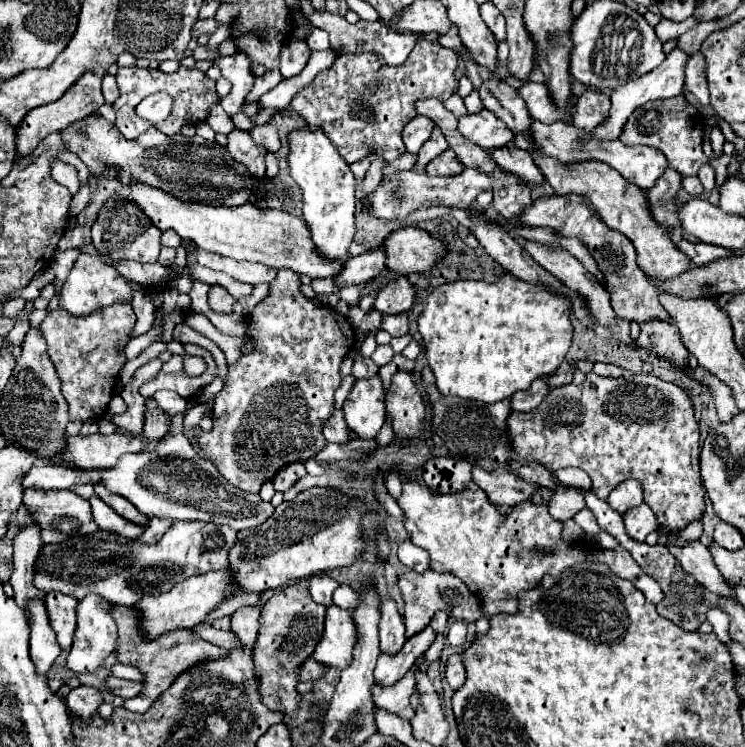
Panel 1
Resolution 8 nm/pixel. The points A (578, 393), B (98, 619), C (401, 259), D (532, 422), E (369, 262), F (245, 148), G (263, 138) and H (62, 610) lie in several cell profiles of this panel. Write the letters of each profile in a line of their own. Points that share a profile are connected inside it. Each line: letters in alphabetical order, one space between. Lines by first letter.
A D
B
C
E
F
G
H

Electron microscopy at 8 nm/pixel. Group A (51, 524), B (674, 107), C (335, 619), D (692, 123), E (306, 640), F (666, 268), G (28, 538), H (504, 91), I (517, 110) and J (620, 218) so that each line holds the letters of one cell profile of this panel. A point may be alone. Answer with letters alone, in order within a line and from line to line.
A
B D
C
E
F J
G
H I

